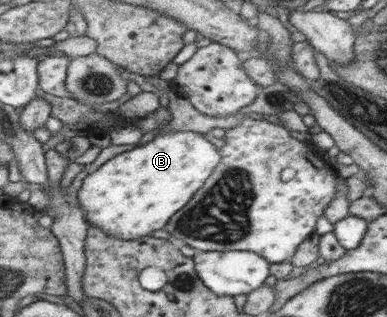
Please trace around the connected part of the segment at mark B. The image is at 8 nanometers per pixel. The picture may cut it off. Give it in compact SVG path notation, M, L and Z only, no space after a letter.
M199 132L156 133L152 141L129 151L117 152L94 172L86 175L81 181L76 198L89 226L96 226L122 240L148 236L155 229L164 229L164 223L171 219L170 215L192 199L194 191L198 191L198 187L206 181L204 177L208 177L218 167L219 161L219 150Z

